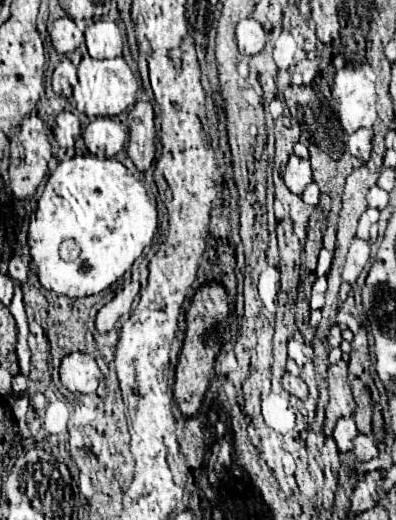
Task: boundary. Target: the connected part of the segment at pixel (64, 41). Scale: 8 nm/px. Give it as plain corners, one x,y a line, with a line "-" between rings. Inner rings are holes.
62,17
62,19
54,21
52,31
50,31
50,39
52,39
52,45
58,53
68,55
80,47
80,43
84,41
84,35
78,31
76,23
70,17

